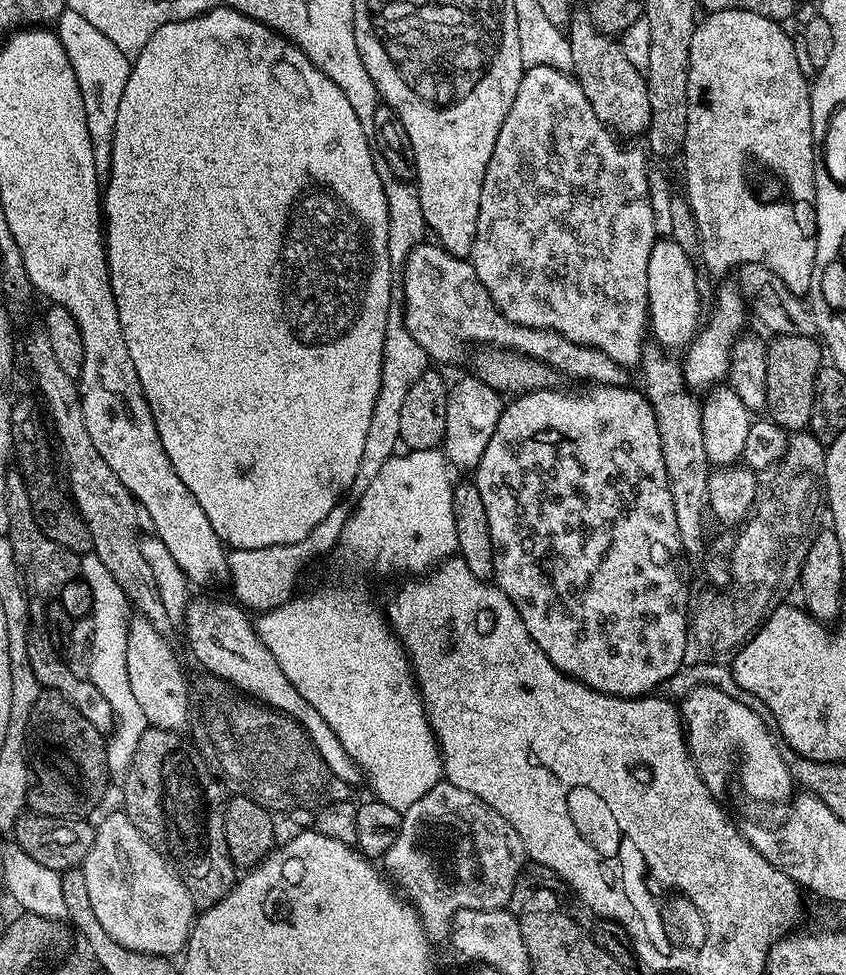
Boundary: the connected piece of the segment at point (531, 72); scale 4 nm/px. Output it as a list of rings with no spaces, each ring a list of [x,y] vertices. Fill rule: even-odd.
[[[550,66],[528,68],[518,86],[518,94],[514,94],[510,114],[506,114],[502,130],[498,130],[498,142],[494,142],[494,154],[490,154],[490,162],[486,166],[470,259],[482,286],[486,286],[490,298],[496,303],[496,309],[510,322],[531,328],[549,328],[562,334],[567,340],[573,340],[575,344],[587,344],[589,348],[602,350],[602,354],[609,356],[615,364],[636,366],[644,354],[644,332],[646,336],[646,329],[649,327],[646,266],[650,262],[650,250],[658,237],[654,228],[654,210],[651,209],[648,185],[650,164],[644,161],[643,151],[640,153],[638,149],[627,148],[624,144],[627,143],[618,142],[612,129],[600,121],[598,114],[594,114],[594,106],[590,106],[582,86],[569,73],[559,72]]]

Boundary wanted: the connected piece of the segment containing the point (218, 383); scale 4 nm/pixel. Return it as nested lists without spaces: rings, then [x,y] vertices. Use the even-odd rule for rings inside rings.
[[[215,8],[203,12],[201,16],[186,18],[178,22],[170,22],[154,34],[150,34],[150,42],[131,61],[132,69],[126,82],[126,90],[122,90],[122,103],[118,106],[118,122],[114,122],[114,142],[112,143],[112,161],[102,188],[102,227],[104,242],[108,250],[108,277],[114,294],[114,302],[118,306],[118,322],[122,326],[122,338],[126,338],[126,350],[130,350],[130,362],[134,362],[134,370],[138,374],[138,382],[144,391],[146,402],[152,411],[152,417],[158,430],[158,438],[164,447],[164,453],[170,458],[178,478],[186,482],[186,490],[198,498],[198,506],[202,506],[206,518],[210,518],[210,526],[218,538],[224,541],[229,549],[245,548],[258,550],[266,546],[282,546],[302,542],[334,510],[336,504],[345,499],[351,489],[354,478],[358,474],[358,462],[362,462],[362,449],[366,447],[366,430],[370,430],[370,414],[374,414],[374,402],[378,398],[378,390],[382,382],[382,346],[386,342],[386,322],[388,311],[392,305],[392,285],[394,283],[394,266],[390,262],[388,249],[388,203],[382,178],[378,178],[376,156],[373,145],[362,130],[362,122],[358,122],[358,114],[354,114],[354,106],[350,106],[350,98],[318,70],[310,62],[310,58],[295,42],[265,24],[259,24],[233,8]]]

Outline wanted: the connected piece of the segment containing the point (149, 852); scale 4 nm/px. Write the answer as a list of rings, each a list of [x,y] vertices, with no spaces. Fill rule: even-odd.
[[[123,811],[110,813],[101,824],[95,825],[95,829],[94,846],[90,846],[82,867],[90,893],[90,906],[94,906],[94,915],[98,922],[102,922],[102,930],[106,930],[106,934],[110,934],[114,942],[135,952],[151,956],[179,957],[188,943],[194,917],[198,912],[190,898],[190,890],[186,890],[186,886],[171,864],[164,859],[159,848],[142,835],[138,826],[134,826],[134,822],[130,822],[130,818]]]

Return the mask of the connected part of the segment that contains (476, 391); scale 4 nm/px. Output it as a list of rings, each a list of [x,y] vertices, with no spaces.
[[[478,378],[471,379],[453,383],[448,390],[446,434],[442,451],[453,469],[474,470],[480,465],[482,454],[486,454],[486,445],[494,435],[494,426],[498,426],[498,418],[502,411],[501,393],[495,392],[489,384],[483,384]]]

